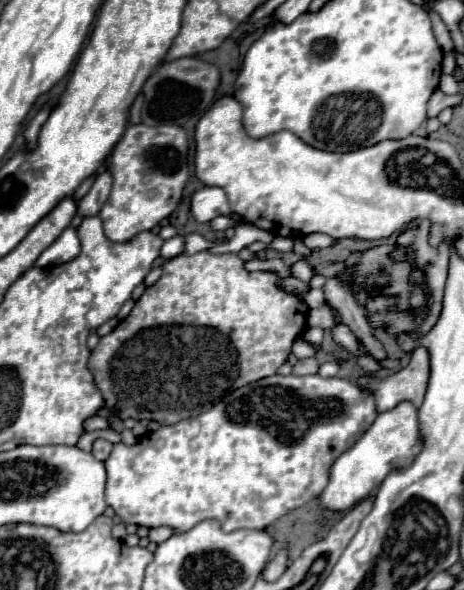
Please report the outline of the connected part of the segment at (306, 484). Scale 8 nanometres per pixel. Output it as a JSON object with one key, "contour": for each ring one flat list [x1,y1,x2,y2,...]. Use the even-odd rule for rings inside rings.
{"contour":[[275,374,275,376,269,376,269,378,261,378,257,382,251,382,251,384,243,386,243,388,227,394,227,404,225,404,225,400,221,400,211,410,207,410,207,412,203,412,203,414,199,414,195,418,187,418,183,422,177,422,175,426,161,426,159,430,141,436,135,446,125,446,123,442,115,444,113,452,105,460,105,468,107,468,107,494,105,494,107,506,111,506,115,510,115,514,125,524,137,524,137,526,145,526,145,528,169,526,169,528,173,528,177,532,187,532,197,522,207,520,207,518,219,520,223,530,267,528,277,518,281,518,283,514,303,506,305,502,309,502,315,496,319,496,325,490,325,486,329,482,329,470,331,470,335,458,339,458,339,454,343,454,343,450,347,450,349,446,355,444,357,436,371,426,375,416,377,416,375,398,369,392,363,392,361,388,351,384,349,380,343,380,343,378,325,380,319,374,311,374,311,376,295,376,295,374,279,376,279,374]]}

